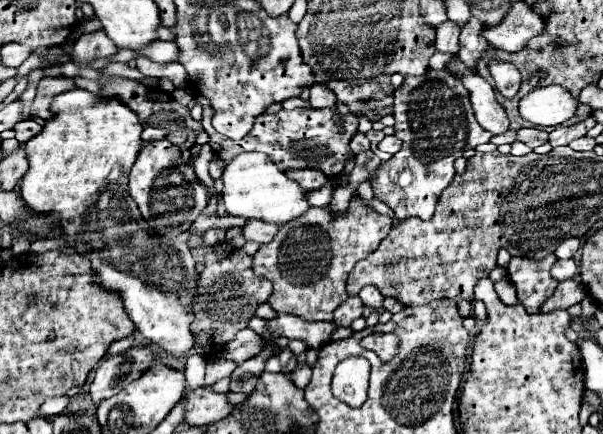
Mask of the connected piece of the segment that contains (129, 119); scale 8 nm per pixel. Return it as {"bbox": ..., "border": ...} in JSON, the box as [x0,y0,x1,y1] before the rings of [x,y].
{"bbox":[19,88,199,358],"border":[[[73,88],[69,92],[57,94],[51,100],[51,112],[53,118],[45,120],[41,132],[25,144],[29,170],[19,182],[19,192],[25,204],[33,212],[53,212],[59,216],[67,244],[89,256],[97,280],[105,288],[121,292],[129,318],[147,340],[175,358],[187,356],[195,346],[191,324],[195,320],[193,302],[197,294],[199,272],[187,246],[189,234],[181,232],[177,238],[157,234],[143,218],[139,218],[137,204],[129,196],[129,172],[143,146],[143,126],[137,114],[133,114],[133,110],[129,110],[123,102],[117,102],[117,98],[101,98],[83,88]]]}

